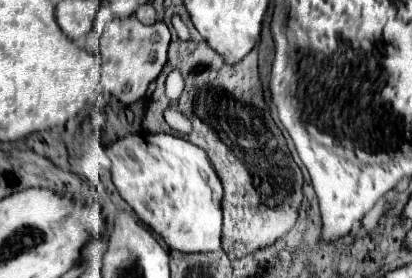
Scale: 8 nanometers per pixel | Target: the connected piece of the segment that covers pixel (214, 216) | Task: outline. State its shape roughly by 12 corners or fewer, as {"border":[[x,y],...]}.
{"border":[[130,134],[112,182],[180,252],[220,248],[224,188],[202,148]]}

